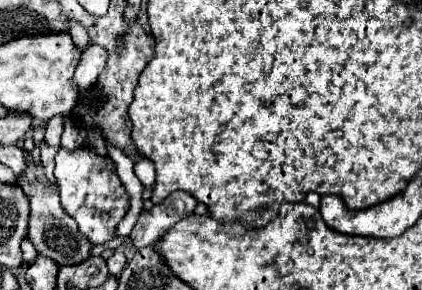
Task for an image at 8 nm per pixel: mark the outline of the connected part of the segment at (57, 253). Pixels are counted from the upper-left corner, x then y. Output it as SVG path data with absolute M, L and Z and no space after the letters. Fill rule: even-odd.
M27 153L27 171L17 177L17 185L25 191L25 195L31 201L29 239L35 245L37 253L53 259L57 265L73 265L73 263L81 263L83 259L87 259L89 251L93 247L91 241L85 235L79 235L75 219L71 219L63 211L55 185L45 177L45 171L43 171L41 163L35 163L31 153Z

